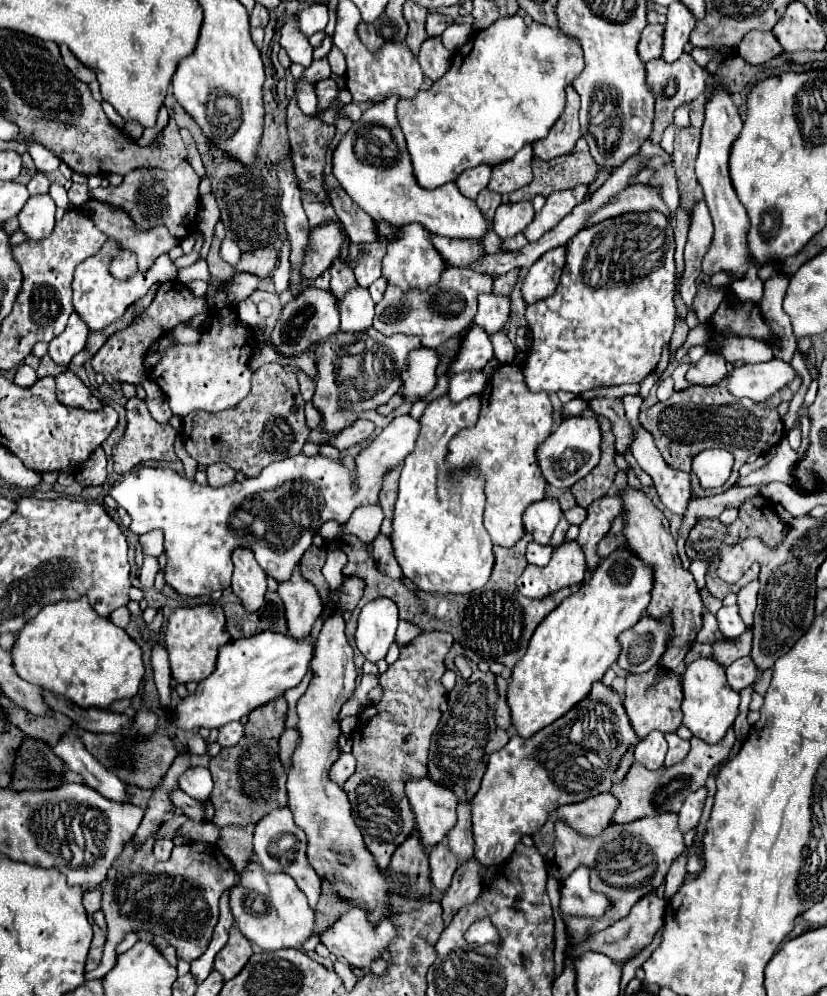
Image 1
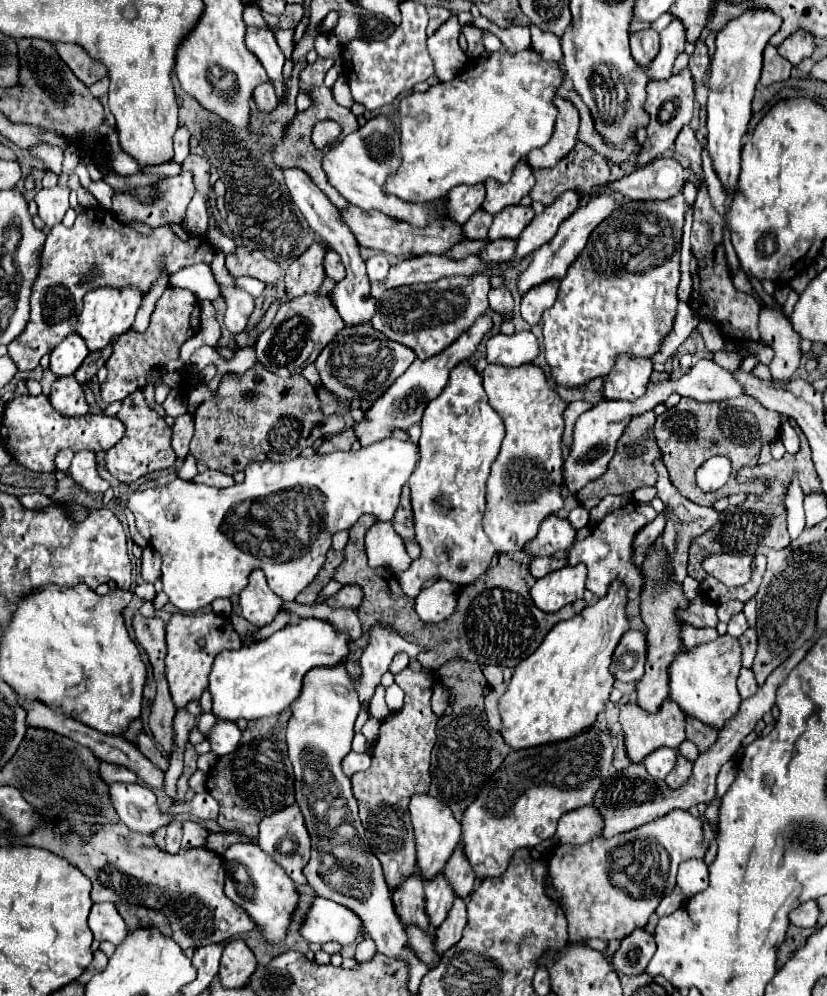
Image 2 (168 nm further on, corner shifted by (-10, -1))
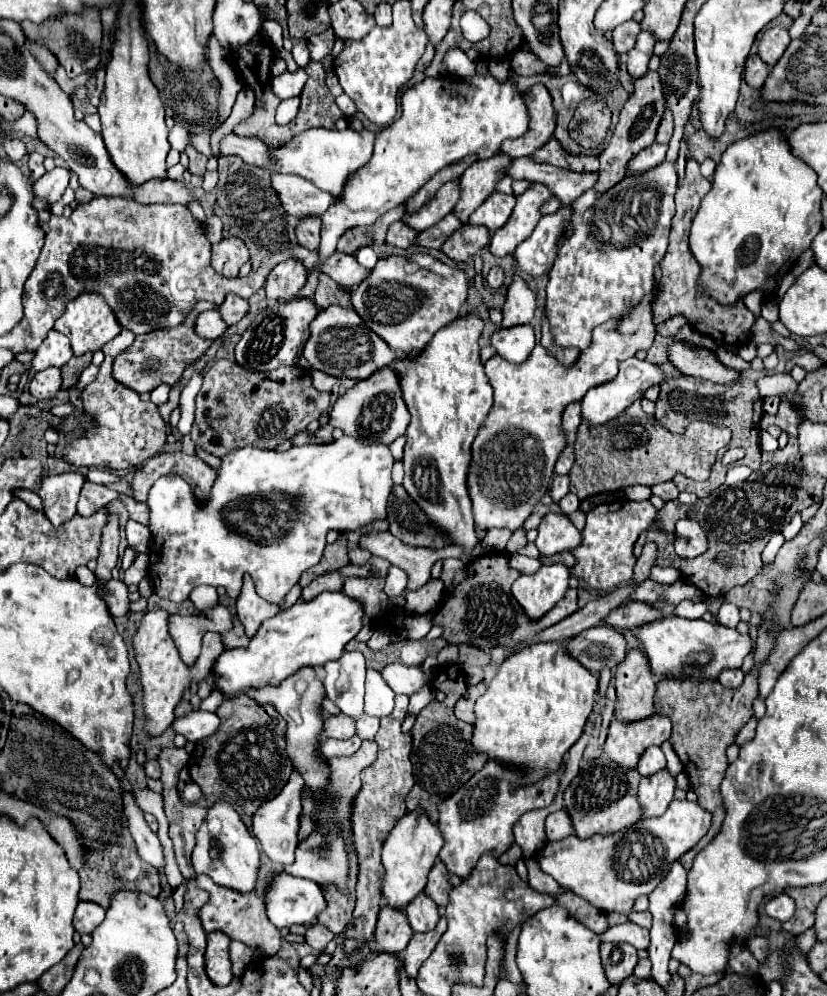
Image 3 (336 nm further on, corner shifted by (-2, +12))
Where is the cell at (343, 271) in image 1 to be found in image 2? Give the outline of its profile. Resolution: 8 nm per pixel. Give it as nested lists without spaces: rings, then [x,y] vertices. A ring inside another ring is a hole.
[[[328,250],[326,260],[324,260],[324,268],[326,268],[326,276],[332,278],[334,282],[340,282],[346,276],[346,270],[342,266],[342,260],[340,260],[338,252],[334,252],[334,250]]]

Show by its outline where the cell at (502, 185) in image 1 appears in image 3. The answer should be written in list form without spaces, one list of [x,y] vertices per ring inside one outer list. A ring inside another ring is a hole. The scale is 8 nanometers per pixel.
[[[498,153],[486,161],[476,161],[464,171],[460,177],[460,199],[452,211],[462,223],[466,223],[470,213],[476,211],[482,201],[486,201],[486,195],[494,191],[496,181],[506,177],[504,169],[510,161],[512,159],[508,155]]]

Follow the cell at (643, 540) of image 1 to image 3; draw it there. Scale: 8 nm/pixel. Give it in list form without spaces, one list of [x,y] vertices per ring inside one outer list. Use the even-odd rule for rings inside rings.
[[[640,649],[630,651],[616,671],[618,705],[614,717],[624,723],[634,723],[654,715],[654,691],[656,679],[648,667],[646,655]]]

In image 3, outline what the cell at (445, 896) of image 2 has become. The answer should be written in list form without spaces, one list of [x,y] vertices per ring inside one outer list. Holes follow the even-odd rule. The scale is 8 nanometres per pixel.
[[[420,893],[414,899],[414,903],[410,903],[406,907],[406,919],[414,933],[432,931],[438,923],[438,907],[436,907],[436,903],[432,903],[430,897]]]

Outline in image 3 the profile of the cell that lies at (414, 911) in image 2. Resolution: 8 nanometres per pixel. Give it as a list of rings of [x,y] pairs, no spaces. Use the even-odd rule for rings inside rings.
[[[388,905],[378,915],[374,953],[402,953],[412,937],[412,929],[404,911],[394,911]]]

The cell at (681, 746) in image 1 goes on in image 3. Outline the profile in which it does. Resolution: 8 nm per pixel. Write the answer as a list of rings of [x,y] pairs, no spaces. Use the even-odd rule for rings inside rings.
[[[664,769],[656,775],[642,777],[638,785],[638,801],[642,805],[642,819],[662,815],[674,799],[676,779]]]

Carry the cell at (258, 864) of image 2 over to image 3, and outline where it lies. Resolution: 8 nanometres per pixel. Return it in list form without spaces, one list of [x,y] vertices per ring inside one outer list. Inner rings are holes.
[[[216,801],[206,815],[206,821],[196,833],[196,847],[192,851],[192,867],[196,873],[208,875],[214,883],[242,893],[254,891],[258,879],[258,845],[248,833],[240,815],[226,801]]]

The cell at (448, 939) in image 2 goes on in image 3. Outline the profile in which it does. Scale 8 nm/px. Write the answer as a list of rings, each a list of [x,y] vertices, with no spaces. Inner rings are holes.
[[[442,917],[438,921],[438,925],[434,927],[434,931],[416,933],[410,939],[410,943],[408,943],[408,947],[406,947],[404,955],[402,955],[402,959],[404,959],[404,971],[406,971],[406,975],[410,975],[410,979],[418,977],[420,965],[432,955],[436,943],[438,943],[438,939],[442,937],[444,931],[446,931],[446,919]]]

